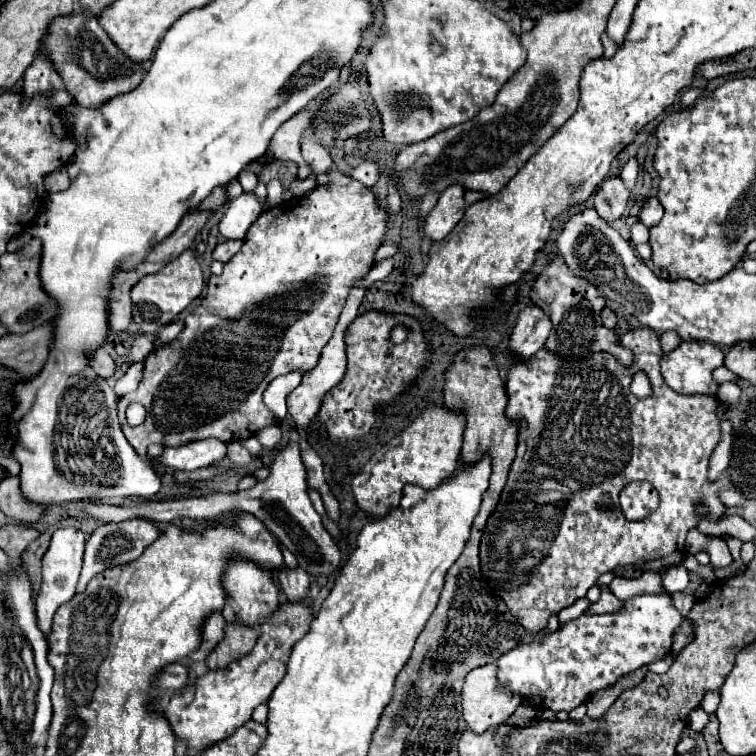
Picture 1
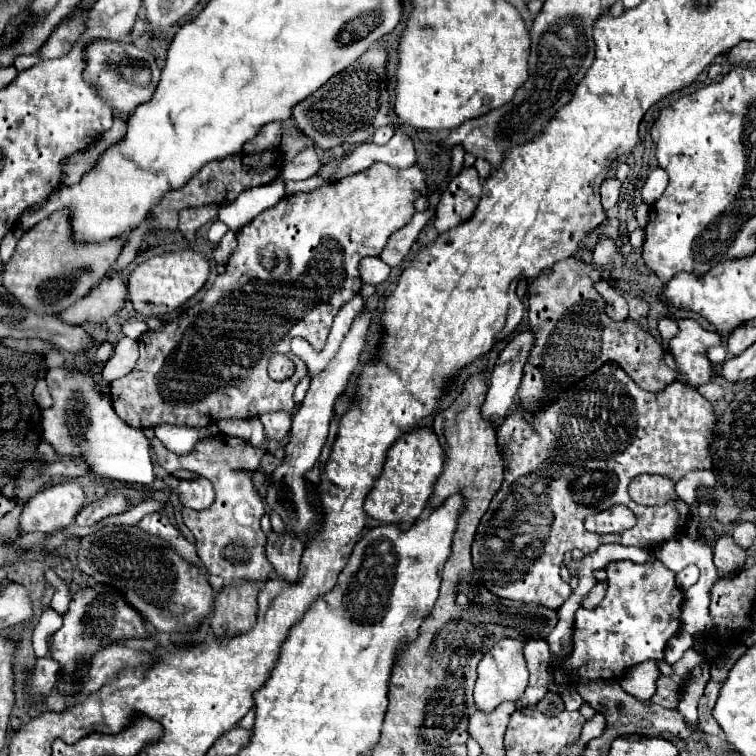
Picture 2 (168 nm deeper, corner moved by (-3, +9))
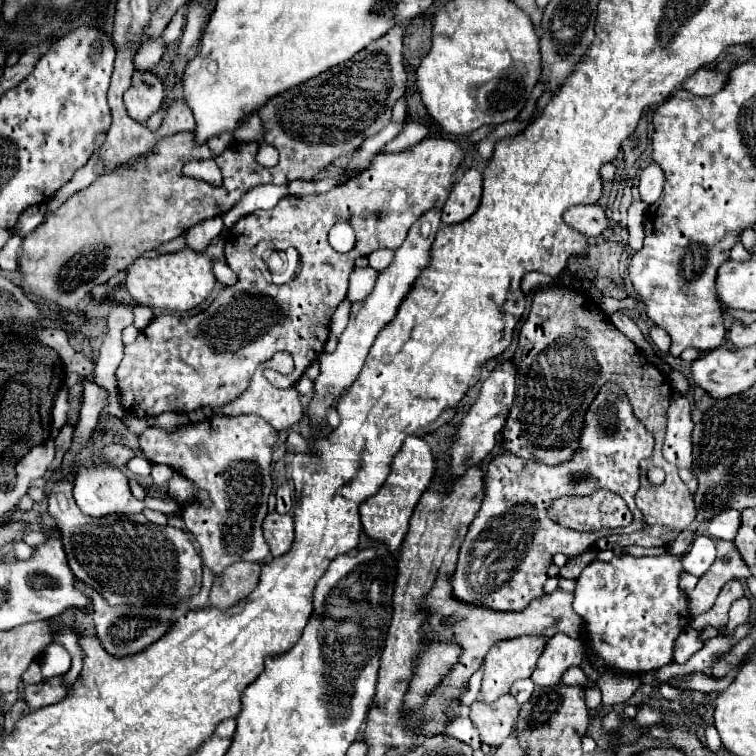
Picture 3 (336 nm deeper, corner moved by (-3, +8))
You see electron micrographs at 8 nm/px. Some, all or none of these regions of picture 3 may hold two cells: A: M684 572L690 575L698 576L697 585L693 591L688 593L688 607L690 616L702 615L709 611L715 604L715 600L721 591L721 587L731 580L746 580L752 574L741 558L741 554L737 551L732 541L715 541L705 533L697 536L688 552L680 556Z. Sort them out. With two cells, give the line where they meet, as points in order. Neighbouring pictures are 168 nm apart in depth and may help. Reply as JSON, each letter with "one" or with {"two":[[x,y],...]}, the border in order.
{"A":{"two":[[716,542],[714,560],[698,576]]}}

